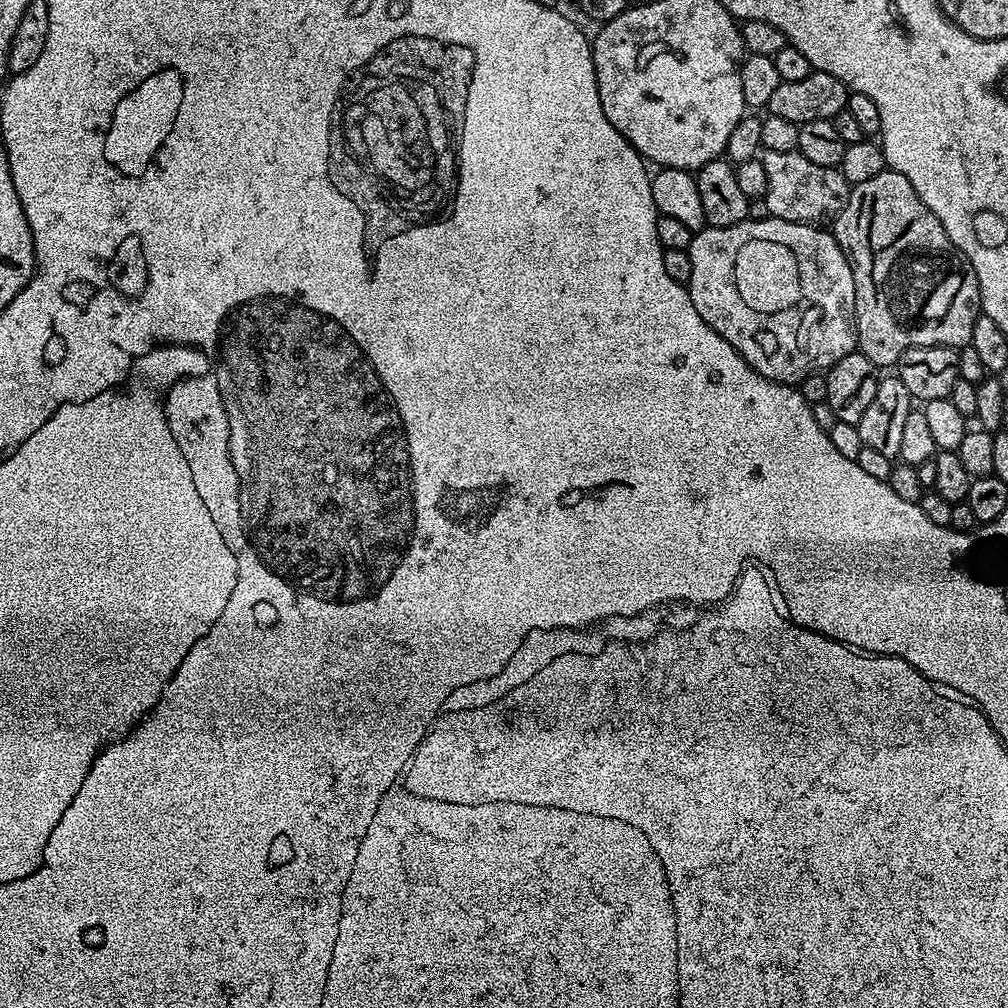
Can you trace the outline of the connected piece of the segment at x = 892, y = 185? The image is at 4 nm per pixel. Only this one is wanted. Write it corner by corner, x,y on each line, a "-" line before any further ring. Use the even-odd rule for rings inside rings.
886,170
882,174
877,174
874,178
869,178
866,182
855,185
849,191
846,206
837,214
830,231
836,237
840,249
846,254
846,258
850,262
850,270
854,274
854,310
856,311
856,342
858,350
866,358
870,358
870,362
874,362
877,369
891,369
898,362
900,355
912,347
946,346
947,348
959,350
971,345
974,322
982,314
978,278
974,274
970,261
956,249
954,242
950,242
942,222
938,222
938,218
934,218
934,214
926,206
926,202
922,202
922,198
918,198
914,186
910,186
910,182
906,182
906,178
902,174

